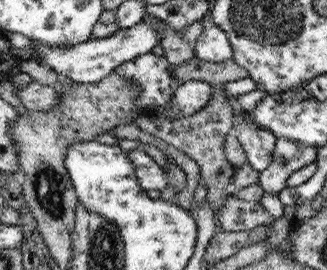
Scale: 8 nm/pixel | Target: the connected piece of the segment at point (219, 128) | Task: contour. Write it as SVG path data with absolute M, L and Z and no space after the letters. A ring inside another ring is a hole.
M212 83L212 98L210 98L210 102L192 116L184 117L182 121L173 123L170 118L140 114L134 122L140 130L144 130L144 132L148 132L148 134L152 134L156 138L162 138L168 144L172 144L172 146L184 152L184 154L188 154L194 162L198 163L198 166L200 166L201 181L206 183L206 192L208 192L205 200L208 200L210 208L214 212L216 232L223 231L220 228L218 210L224 206L226 196L231 194L229 189L232 188L232 176L234 176L236 169L236 166L226 159L223 146L225 139L233 132L234 114L234 110L231 108L228 98L226 98L224 85Z

